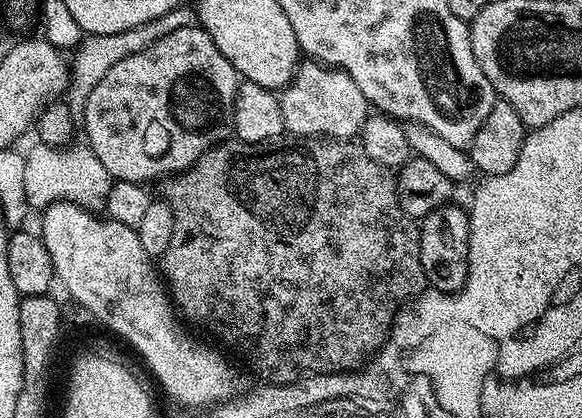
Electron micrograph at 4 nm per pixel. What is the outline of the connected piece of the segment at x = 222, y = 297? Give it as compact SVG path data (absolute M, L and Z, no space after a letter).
M314 136L267 140L264 144L246 144L238 138L228 138L203 151L193 167L170 177L168 184L171 185L165 196L175 221L169 250L165 250L161 258L161 276L172 305L182 319L184 316L189 323L212 332L220 340L220 345L228 344L263 379L260 381L268 385L293 384L312 374L354 372L364 367L369 358L383 347L400 308L412 298L422 296L428 287L421 264L420 225L403 211L396 177L373 162L358 143Z

